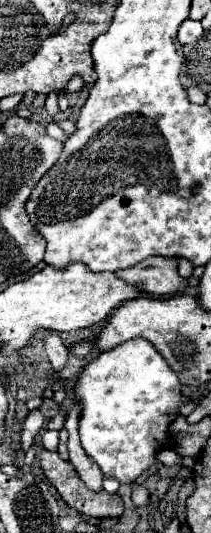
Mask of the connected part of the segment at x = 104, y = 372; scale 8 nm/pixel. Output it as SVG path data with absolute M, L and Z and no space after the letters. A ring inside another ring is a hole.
M136 337L110 351L104 351L98 359L88 363L74 387L74 401L82 403L80 439L86 453L98 463L104 475L112 475L120 483L134 483L148 467L154 465L156 451L172 443L170 425L178 417L178 405L188 403L188 397L180 393L180 381L176 373L168 367L154 345L144 337Z

